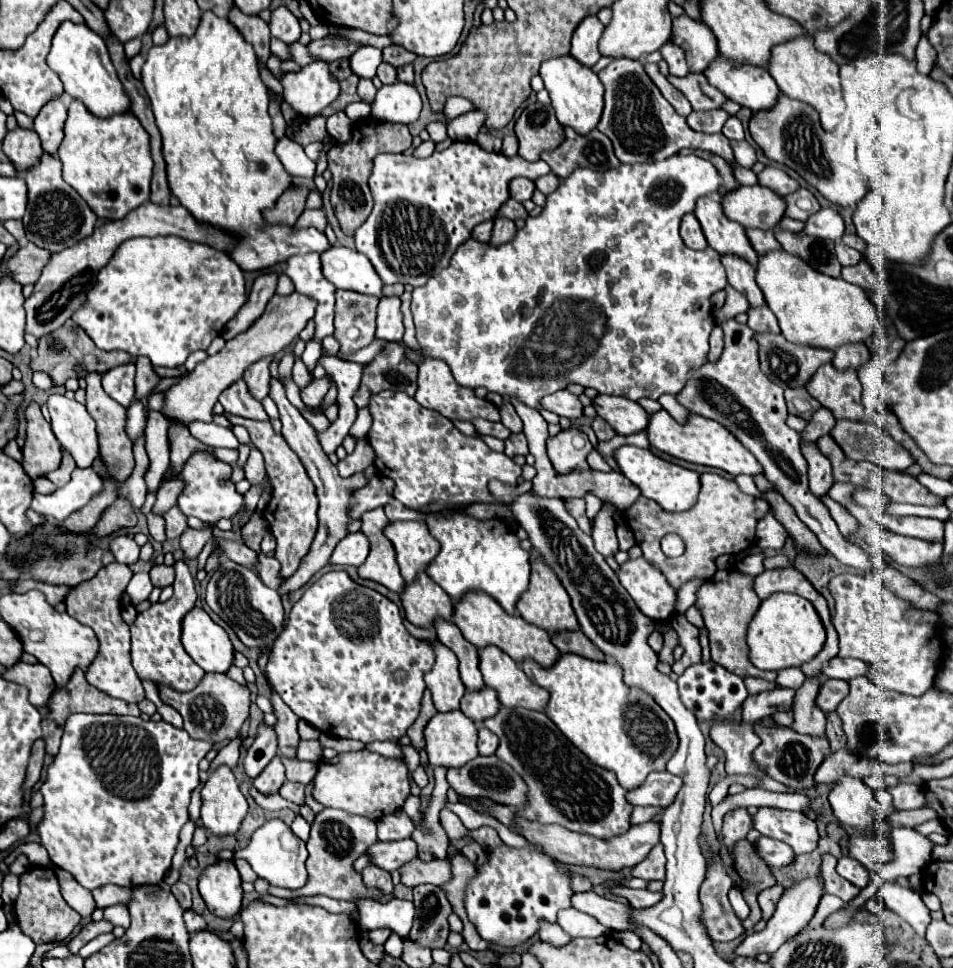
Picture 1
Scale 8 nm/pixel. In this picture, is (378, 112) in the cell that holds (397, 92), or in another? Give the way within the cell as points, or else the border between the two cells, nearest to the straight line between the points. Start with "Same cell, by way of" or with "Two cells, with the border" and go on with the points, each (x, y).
Same cell, by way of (388, 104)

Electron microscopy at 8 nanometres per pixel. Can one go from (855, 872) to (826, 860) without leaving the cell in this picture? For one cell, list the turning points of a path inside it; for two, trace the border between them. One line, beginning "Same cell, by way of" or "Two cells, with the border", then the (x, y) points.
Two cells, with the border (838, 860), (836, 870), (839, 872), (839, 875), (841, 875), (841, 877), (844, 877), (847, 881), (849, 881), (849, 883), (856, 885), (861, 890)

